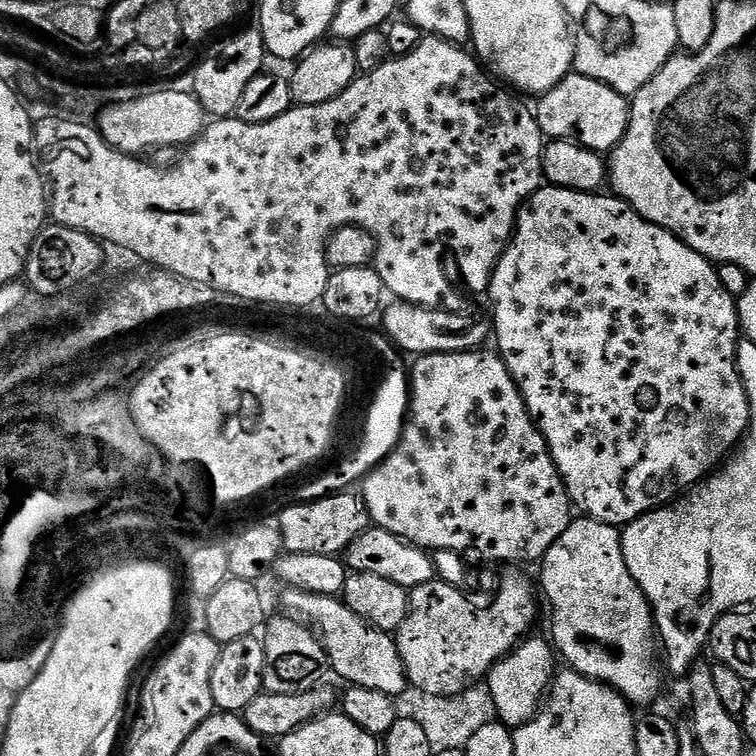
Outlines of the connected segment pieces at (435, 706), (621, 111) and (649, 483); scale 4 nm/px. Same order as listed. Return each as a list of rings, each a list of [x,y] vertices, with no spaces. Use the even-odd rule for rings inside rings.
[[[484,682],[453,696],[426,694],[422,690],[409,686],[404,693],[395,697],[395,702],[397,717],[410,718],[410,722],[418,722],[418,726],[422,726],[423,732],[426,733],[426,739],[437,751],[464,749],[470,742],[470,738],[474,738],[475,732],[497,719],[494,700],[487,683]]]
[[[570,74],[562,82],[558,82],[558,86],[543,93],[537,100],[540,101],[534,104],[534,115],[538,126],[544,131],[548,140],[575,140],[577,144],[581,144],[583,148],[588,148],[592,152],[608,154],[622,139],[624,129],[628,126],[629,97],[618,94],[610,86],[606,86],[594,78]]]
[[[541,186],[533,192],[516,214],[512,238],[492,272],[486,296],[492,299],[492,324],[496,327],[498,355],[510,370],[532,421],[544,435],[548,453],[560,471],[573,505],[579,511],[581,508],[587,519],[627,526],[647,512],[671,504],[705,479],[743,440],[748,430],[749,410],[736,369],[736,345],[742,336],[738,304],[717,278],[713,261],[683,244],[662,226],[642,219],[619,196],[600,195],[555,186]]]

